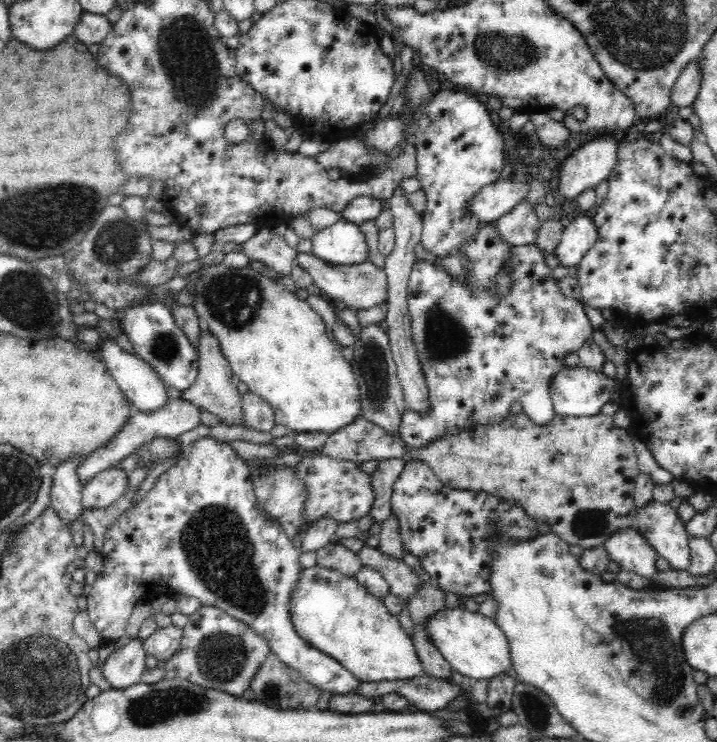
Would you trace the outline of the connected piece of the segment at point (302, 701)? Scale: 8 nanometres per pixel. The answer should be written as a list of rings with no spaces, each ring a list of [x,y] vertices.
[[[272,653],[254,675],[251,689],[258,703],[292,711],[316,709],[322,693]]]

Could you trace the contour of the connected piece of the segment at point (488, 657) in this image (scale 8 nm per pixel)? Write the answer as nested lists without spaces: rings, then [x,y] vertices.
[[[446,606],[440,612],[434,612],[424,622],[422,629],[426,631],[430,643],[452,665],[453,670],[460,672],[462,676],[468,676],[472,681],[488,681],[496,674],[511,673],[508,641],[494,619],[478,612]]]

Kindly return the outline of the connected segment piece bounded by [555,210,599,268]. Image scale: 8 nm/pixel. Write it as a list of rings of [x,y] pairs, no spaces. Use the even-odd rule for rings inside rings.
[[[583,210],[581,215],[566,226],[560,244],[555,248],[555,255],[562,266],[576,266],[598,240],[598,228],[590,213]]]

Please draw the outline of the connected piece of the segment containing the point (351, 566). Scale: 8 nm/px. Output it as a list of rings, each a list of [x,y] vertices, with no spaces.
[[[333,542],[316,551],[316,565],[352,578],[355,578],[364,566],[354,551]]]

